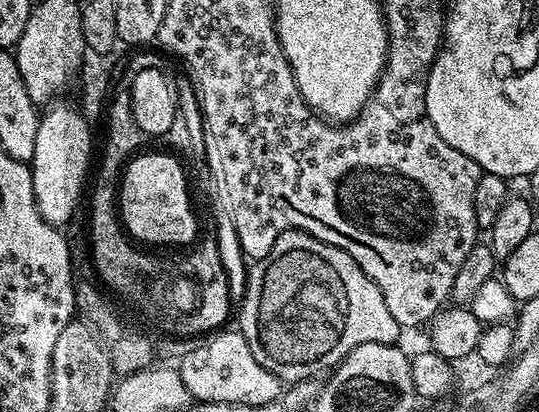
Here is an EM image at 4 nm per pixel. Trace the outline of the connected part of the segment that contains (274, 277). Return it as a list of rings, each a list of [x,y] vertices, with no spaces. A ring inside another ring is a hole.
[[[291,229],[278,235],[268,254],[252,261],[250,267],[252,270],[244,281],[244,298],[240,301],[238,332],[246,339],[250,355],[282,383],[319,378],[319,373],[324,375],[335,369],[349,351],[362,343],[395,345],[401,340],[402,327],[398,319],[390,315],[390,307],[386,307],[386,299],[382,299],[382,291],[378,291],[374,279],[338,247],[300,229]]]

